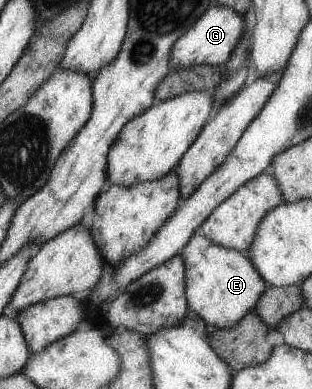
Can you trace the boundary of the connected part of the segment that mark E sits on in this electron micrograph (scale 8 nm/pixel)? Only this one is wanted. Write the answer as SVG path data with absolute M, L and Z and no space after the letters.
M199 233L190 238L180 255L183 257L186 266L185 288L188 308L197 313L197 316L206 322L209 329L233 328L247 313L255 312L259 297L267 288L267 284L247 255L235 249L216 245Z

